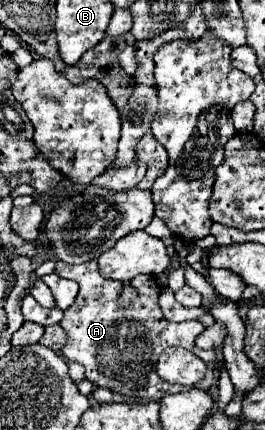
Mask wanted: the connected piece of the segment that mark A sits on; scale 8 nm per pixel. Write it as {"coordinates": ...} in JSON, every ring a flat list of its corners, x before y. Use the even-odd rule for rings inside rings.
{"coordinates":[[56,262,54,272,62,278,76,280,80,284,80,292,76,302,64,312,64,318,60,320,60,326,66,332,66,344,60,348,62,356,68,360,76,360,86,368,86,378,94,386,104,386,110,388,112,392,124,394,124,396,140,396,144,402,160,402,166,394,176,394,184,392,186,386,174,386,166,384,158,374,156,374,156,362,158,354,162,354,164,348,168,346,182,346,196,356,202,356,202,360,208,366,208,372,204,380,196,384,200,390,210,390,214,384,214,362,216,362,216,352,214,350,200,350,196,348,194,340,196,336,204,330,200,322,168,322,158,304,158,296,162,292,162,286,156,284,154,276,136,276,130,280,130,286,136,288,138,298,130,306,120,306,118,296,122,290,122,282,116,280,106,280,98,272,96,262,86,262,86,264,66,264,66,262]]}

